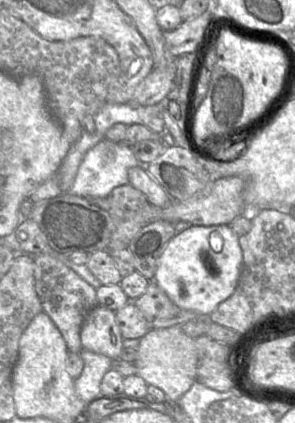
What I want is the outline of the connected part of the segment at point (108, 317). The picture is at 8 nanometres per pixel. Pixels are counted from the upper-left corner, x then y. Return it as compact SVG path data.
M97 305L87 314L80 331L83 350L119 359L123 336L116 321L116 313Z

